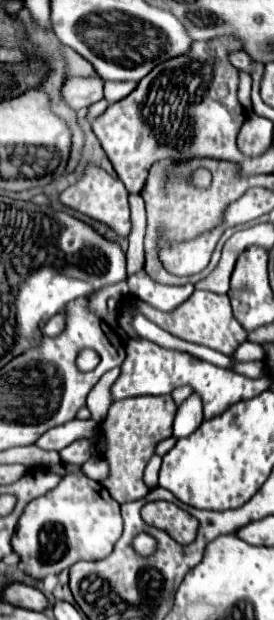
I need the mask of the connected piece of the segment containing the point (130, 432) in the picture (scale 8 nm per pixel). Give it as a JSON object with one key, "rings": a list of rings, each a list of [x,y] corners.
{"rings":[[[134,396],[126,400],[118,400],[110,406],[108,416],[100,424],[100,434],[108,438],[108,450],[104,450],[104,460],[110,466],[110,472],[100,484],[110,492],[110,496],[124,504],[130,500],[138,500],[146,496],[148,488],[142,482],[142,472],[148,460],[154,454],[154,448],[160,440],[172,436],[172,422],[176,416],[176,404],[172,396]]]}

